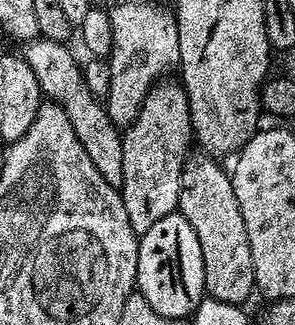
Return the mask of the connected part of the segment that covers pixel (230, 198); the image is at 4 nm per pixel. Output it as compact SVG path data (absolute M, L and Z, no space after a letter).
M187 157L180 176L180 200L177 213L192 224L196 240L200 240L200 252L204 256L204 280L209 297L242 306L255 293L252 272L252 248L248 244L248 228L244 228L244 215L236 204L236 192L232 180L217 157Z

